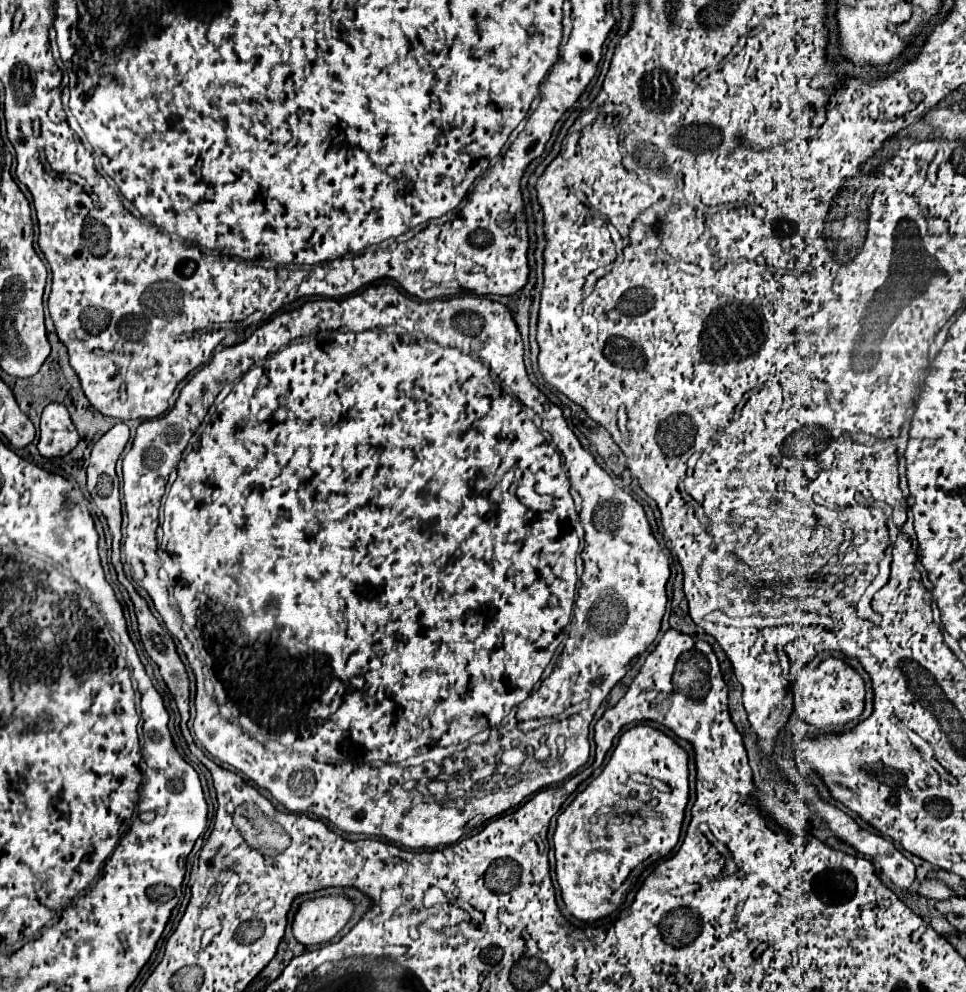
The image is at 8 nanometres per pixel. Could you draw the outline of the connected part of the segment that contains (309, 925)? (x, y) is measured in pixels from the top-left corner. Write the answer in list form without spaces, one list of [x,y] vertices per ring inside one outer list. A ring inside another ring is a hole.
[[[324,896],[304,902],[292,924],[296,940],[304,946],[330,942],[352,916],[354,904],[344,896]]]

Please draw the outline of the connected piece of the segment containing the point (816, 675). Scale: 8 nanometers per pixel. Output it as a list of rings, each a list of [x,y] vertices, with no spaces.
[[[826,658],[808,674],[808,684],[796,694],[794,710],[802,714],[808,724],[820,730],[844,726],[850,720],[858,718],[864,710],[864,680],[844,660]]]

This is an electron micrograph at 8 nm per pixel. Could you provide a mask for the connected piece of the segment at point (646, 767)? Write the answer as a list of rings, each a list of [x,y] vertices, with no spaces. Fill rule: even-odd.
[[[640,724],[626,730],[598,778],[558,816],[554,832],[556,878],[562,890],[562,900],[572,916],[582,922],[594,922],[614,912],[610,898],[628,874],[648,856],[666,856],[678,844],[686,804],[688,754],[674,740],[650,726]],[[652,787],[666,794],[660,794]],[[642,797],[650,798],[648,803],[660,818],[652,818],[652,822],[644,820],[642,826],[636,826],[632,822],[620,824],[620,816],[602,812],[615,808],[622,813],[637,813],[645,804]]]

